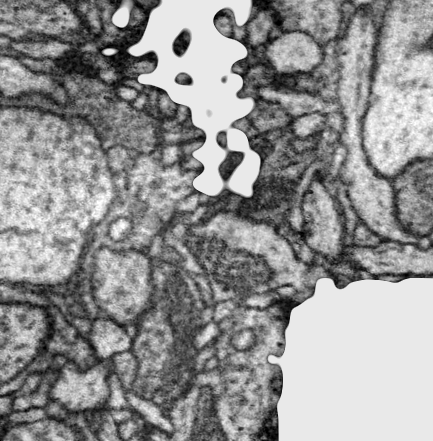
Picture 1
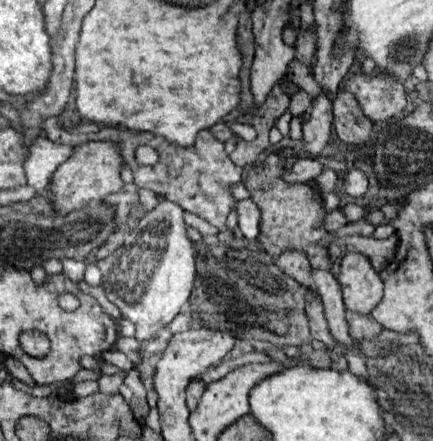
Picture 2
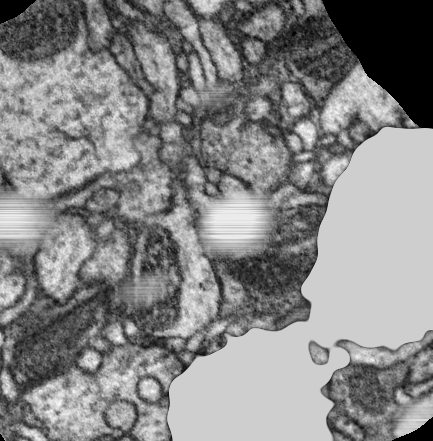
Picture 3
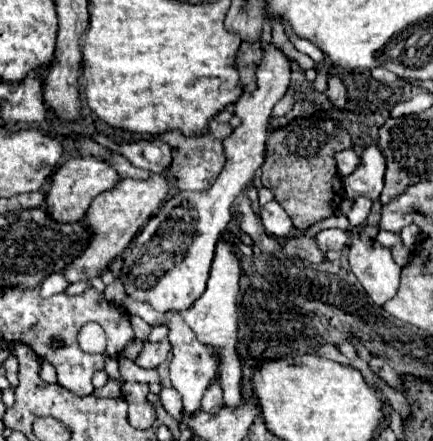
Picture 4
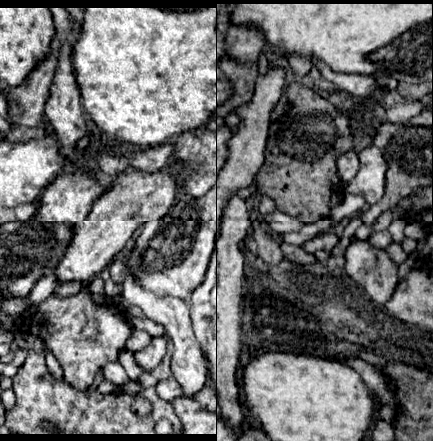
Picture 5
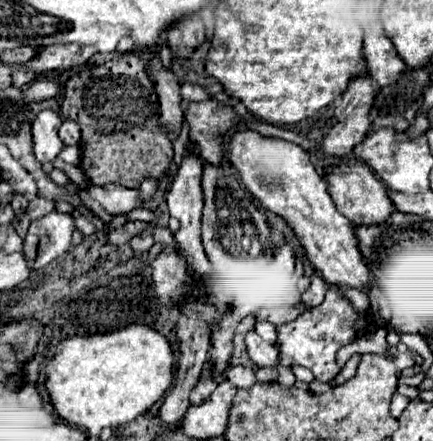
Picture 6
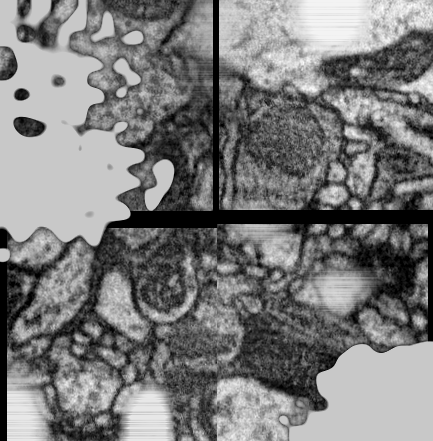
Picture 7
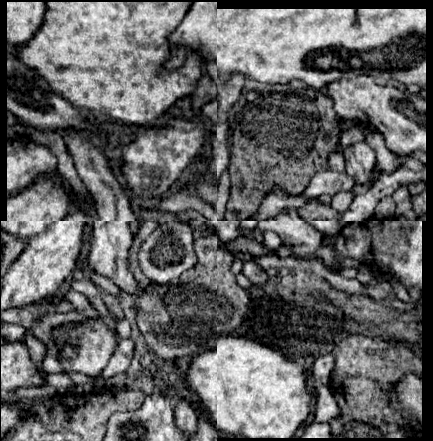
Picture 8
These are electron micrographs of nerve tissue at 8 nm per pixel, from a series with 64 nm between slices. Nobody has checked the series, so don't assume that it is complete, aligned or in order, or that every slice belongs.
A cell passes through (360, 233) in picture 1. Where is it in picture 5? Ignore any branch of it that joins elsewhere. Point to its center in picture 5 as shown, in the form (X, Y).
(206, 398)

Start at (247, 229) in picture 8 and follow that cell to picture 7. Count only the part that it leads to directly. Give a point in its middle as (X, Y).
(249, 249)

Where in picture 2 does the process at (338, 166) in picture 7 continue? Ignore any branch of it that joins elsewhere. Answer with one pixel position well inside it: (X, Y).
(308, 170)

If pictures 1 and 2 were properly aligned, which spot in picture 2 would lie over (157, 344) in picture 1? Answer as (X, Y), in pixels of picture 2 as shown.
(44, 213)

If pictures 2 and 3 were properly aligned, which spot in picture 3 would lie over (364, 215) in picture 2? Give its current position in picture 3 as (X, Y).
(319, 123)

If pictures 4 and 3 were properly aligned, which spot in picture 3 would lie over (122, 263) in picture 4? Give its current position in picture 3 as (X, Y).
(135, 310)

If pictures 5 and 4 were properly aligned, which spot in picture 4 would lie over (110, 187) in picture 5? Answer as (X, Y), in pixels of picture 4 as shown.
(111, 179)

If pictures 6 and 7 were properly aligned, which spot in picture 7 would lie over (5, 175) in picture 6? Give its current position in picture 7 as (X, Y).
(387, 234)

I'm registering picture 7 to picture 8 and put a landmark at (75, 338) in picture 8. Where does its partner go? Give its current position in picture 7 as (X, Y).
(79, 381)

